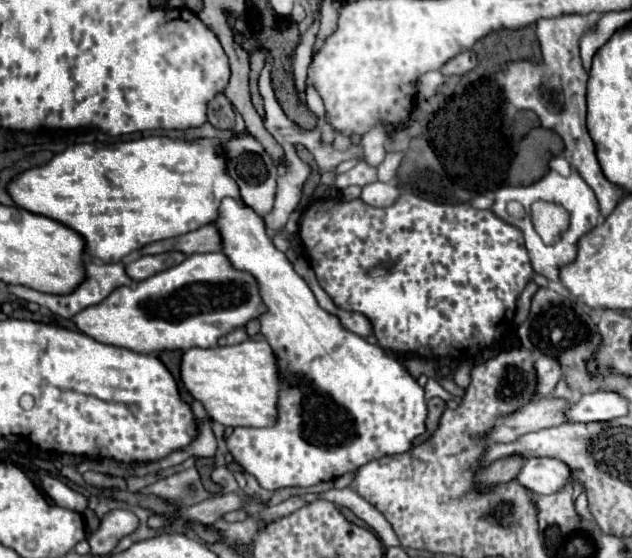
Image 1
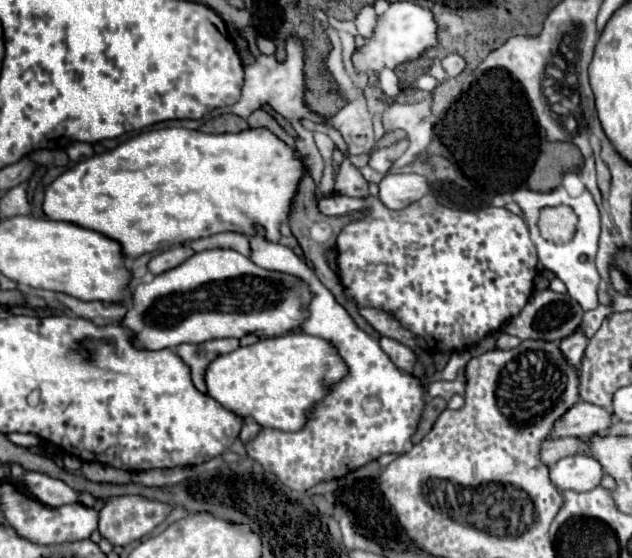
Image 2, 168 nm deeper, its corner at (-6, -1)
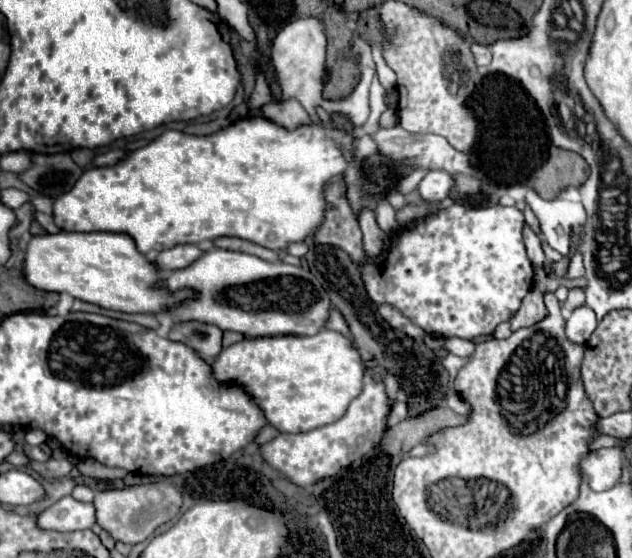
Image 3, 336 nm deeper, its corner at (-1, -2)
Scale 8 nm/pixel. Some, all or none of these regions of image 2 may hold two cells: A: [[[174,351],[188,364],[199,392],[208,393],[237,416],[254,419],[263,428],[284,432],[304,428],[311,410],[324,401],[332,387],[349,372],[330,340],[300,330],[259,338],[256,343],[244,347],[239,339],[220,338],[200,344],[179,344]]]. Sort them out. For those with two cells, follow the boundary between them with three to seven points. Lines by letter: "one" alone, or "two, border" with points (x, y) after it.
A: two, border (241, 345), (228, 353), (219, 355), (205, 369), (204, 383), (207, 392)

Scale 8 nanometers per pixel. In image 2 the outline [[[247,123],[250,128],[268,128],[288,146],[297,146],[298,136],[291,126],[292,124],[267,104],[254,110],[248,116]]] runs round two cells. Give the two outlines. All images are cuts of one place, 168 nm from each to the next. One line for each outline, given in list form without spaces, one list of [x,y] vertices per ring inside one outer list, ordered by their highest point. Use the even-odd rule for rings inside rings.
[[[267,104],[262,105],[260,109],[265,110],[267,114],[269,113],[276,120],[276,122],[280,124],[280,127],[283,128],[283,130],[286,130],[286,132],[288,132],[290,136],[292,136],[295,139],[295,141],[298,141],[298,136],[296,135],[295,130],[291,126],[292,124],[290,124],[288,120],[286,120],[283,116],[278,114],[278,112],[276,112],[273,108],[271,108]]]
[[[260,108],[254,110],[254,112],[248,116],[247,123],[250,128],[268,128],[269,131],[276,134],[276,136],[281,138],[283,142],[288,144],[288,146],[297,146],[297,141],[295,141],[295,139],[290,136],[286,130],[283,130],[283,128],[280,127],[280,124],[278,124],[278,122],[276,122],[276,120],[269,113],[267,114],[265,110]]]

